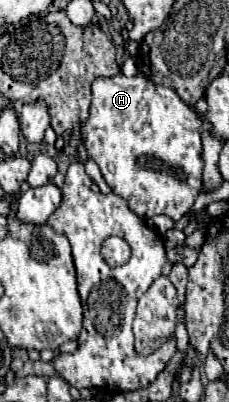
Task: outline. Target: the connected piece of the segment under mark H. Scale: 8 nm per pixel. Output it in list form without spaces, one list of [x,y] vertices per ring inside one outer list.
[[[119,72],[111,78],[97,78],[91,88],[91,112],[81,124],[81,142],[85,144],[89,158],[97,162],[105,182],[115,194],[127,200],[129,208],[139,218],[165,214],[173,220],[179,220],[193,206],[197,194],[201,192],[201,118],[187,104],[183,104],[183,100],[179,100],[173,88],[151,84],[151,80],[147,80],[143,74],[127,78]]]

